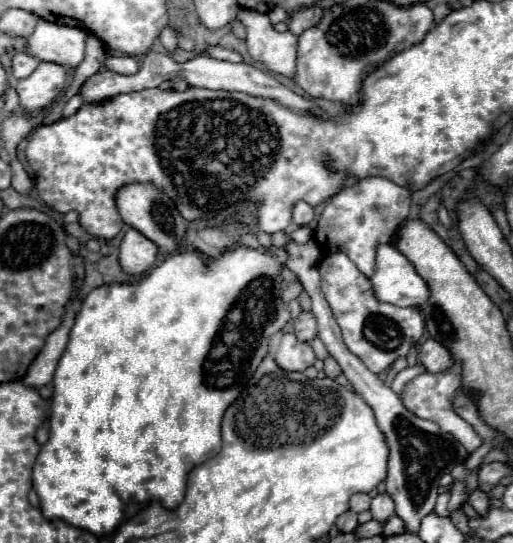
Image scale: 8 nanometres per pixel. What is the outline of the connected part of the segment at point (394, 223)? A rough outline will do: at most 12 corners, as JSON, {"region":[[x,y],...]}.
{"region":[[367,177],[333,195],[315,241],[367,277],[407,219],[411,191]]}

